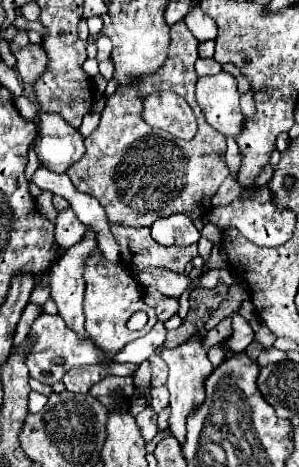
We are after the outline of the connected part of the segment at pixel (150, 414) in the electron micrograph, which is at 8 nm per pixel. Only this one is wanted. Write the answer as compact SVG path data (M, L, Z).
M150 406L136 416L137 427L139 427L145 441L151 441L155 437L155 433L157 433L157 417L157 413Z

